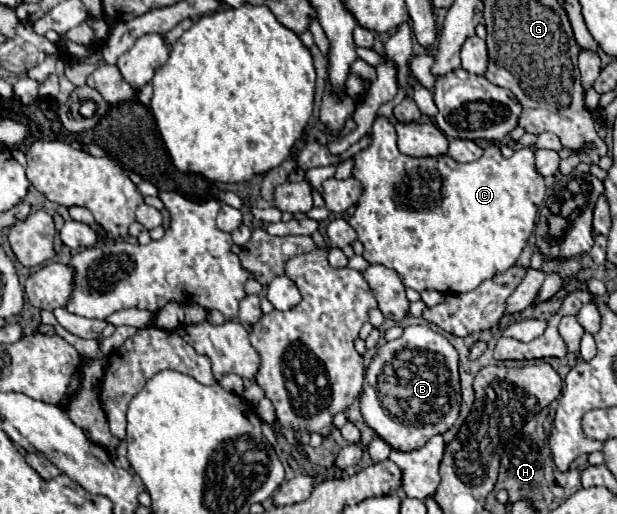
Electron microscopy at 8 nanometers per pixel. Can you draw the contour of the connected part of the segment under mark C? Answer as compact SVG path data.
M388 118L374 120L370 134L372 142L354 156L352 176L362 184L362 194L356 202L356 212L348 220L364 244L362 256L370 264L382 264L394 270L404 286L416 292L438 290L442 294L470 292L480 282L516 264L534 232L538 206L546 196L546 184L534 166L534 152L530 148L516 150L512 158L504 158L498 146L490 146L480 160L462 164L448 154L424 158L402 154L396 146L394 124Z

